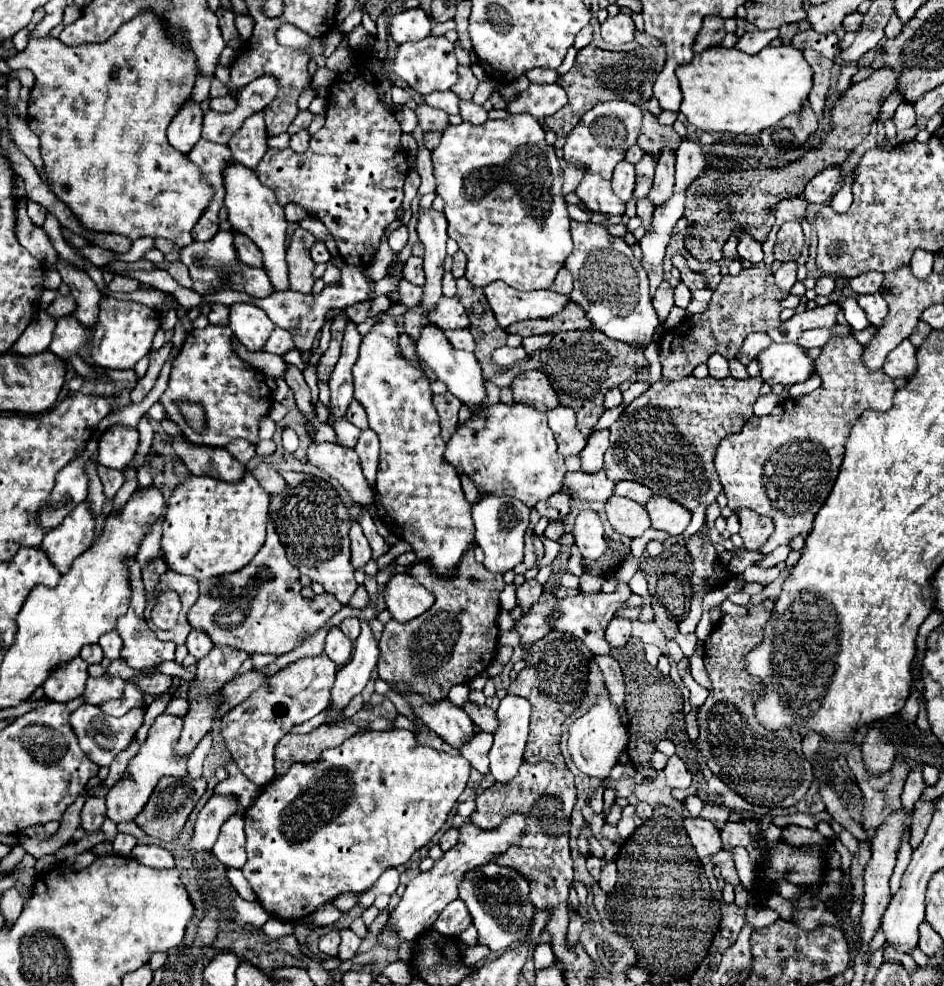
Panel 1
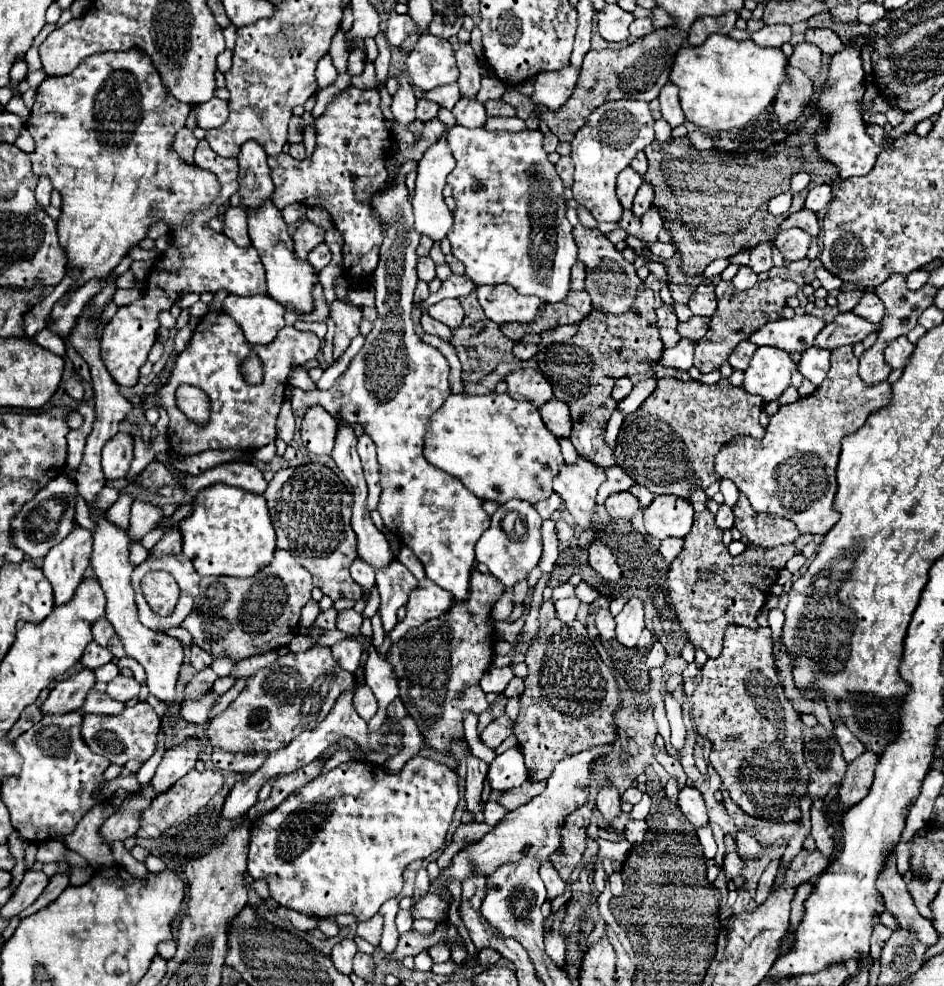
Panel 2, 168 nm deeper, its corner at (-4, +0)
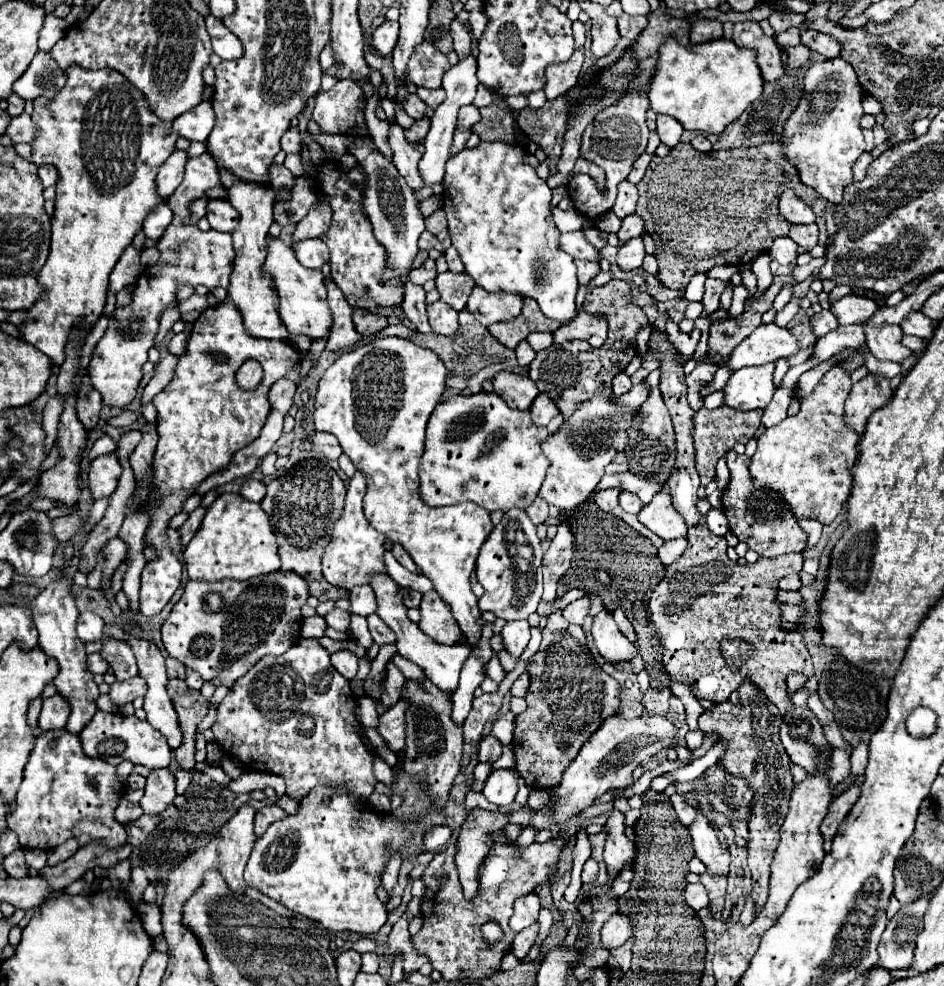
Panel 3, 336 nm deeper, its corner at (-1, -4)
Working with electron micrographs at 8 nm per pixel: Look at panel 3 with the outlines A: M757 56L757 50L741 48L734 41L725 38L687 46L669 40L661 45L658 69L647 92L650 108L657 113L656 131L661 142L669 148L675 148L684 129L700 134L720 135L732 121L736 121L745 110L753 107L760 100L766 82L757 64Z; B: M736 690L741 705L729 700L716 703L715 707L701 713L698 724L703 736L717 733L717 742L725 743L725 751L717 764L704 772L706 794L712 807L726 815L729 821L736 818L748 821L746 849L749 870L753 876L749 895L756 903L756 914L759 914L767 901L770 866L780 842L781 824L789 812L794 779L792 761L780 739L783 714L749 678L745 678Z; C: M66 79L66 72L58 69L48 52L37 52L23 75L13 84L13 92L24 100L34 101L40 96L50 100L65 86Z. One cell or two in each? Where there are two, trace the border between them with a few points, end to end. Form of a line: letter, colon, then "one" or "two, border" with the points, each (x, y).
A: two, border (657, 114), (661, 112), (669, 114), (684, 128)
B: two, border (717, 764), (728, 774), (739, 776), (750, 788), (752, 798), (747, 820)
C: one

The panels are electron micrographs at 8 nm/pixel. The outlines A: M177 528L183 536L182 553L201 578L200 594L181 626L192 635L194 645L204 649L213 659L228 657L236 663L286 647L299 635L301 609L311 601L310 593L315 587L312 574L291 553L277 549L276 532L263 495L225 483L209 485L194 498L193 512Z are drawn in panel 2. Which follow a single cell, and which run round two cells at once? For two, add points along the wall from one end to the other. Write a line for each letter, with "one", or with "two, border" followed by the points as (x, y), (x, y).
A: two, border (277, 549), (273, 553), (271, 560), (252, 576), (207, 575), (201, 578)

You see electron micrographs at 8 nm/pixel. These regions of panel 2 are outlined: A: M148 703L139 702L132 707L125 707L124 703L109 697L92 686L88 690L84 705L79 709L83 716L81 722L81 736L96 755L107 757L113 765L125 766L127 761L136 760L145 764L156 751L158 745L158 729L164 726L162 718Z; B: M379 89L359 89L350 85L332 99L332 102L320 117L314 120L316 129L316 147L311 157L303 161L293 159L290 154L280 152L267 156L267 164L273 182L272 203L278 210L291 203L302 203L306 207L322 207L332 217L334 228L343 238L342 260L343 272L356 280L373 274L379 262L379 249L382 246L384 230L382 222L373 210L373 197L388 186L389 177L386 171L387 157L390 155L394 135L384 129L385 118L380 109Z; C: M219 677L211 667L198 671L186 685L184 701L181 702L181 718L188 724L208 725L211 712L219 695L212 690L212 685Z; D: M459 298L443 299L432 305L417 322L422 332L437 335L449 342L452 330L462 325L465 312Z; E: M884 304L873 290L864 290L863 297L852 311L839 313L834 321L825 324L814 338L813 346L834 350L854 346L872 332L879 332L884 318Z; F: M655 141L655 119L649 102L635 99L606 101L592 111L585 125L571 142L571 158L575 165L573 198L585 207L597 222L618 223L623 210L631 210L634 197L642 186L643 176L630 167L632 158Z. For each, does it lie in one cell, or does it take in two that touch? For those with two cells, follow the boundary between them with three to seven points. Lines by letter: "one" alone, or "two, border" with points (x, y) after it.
A: two, border (125, 707), (117, 714), (89, 713), (83, 716)
B: one
C: two, border (211, 690), (198, 697), (184, 700)
D: two, border (425, 312), (443, 322), (451, 330)
E: two, border (852, 311), (871, 322), (880, 322)
F: two, border (629, 166), (626, 166), (617, 175), (615, 184), (616, 196), (623, 209)

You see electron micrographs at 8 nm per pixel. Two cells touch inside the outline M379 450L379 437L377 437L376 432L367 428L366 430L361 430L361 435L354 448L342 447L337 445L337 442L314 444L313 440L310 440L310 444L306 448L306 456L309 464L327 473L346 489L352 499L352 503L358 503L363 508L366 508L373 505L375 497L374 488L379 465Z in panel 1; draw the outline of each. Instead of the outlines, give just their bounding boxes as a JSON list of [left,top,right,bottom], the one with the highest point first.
[[356,428,380,488],[306,440,374,508]]

